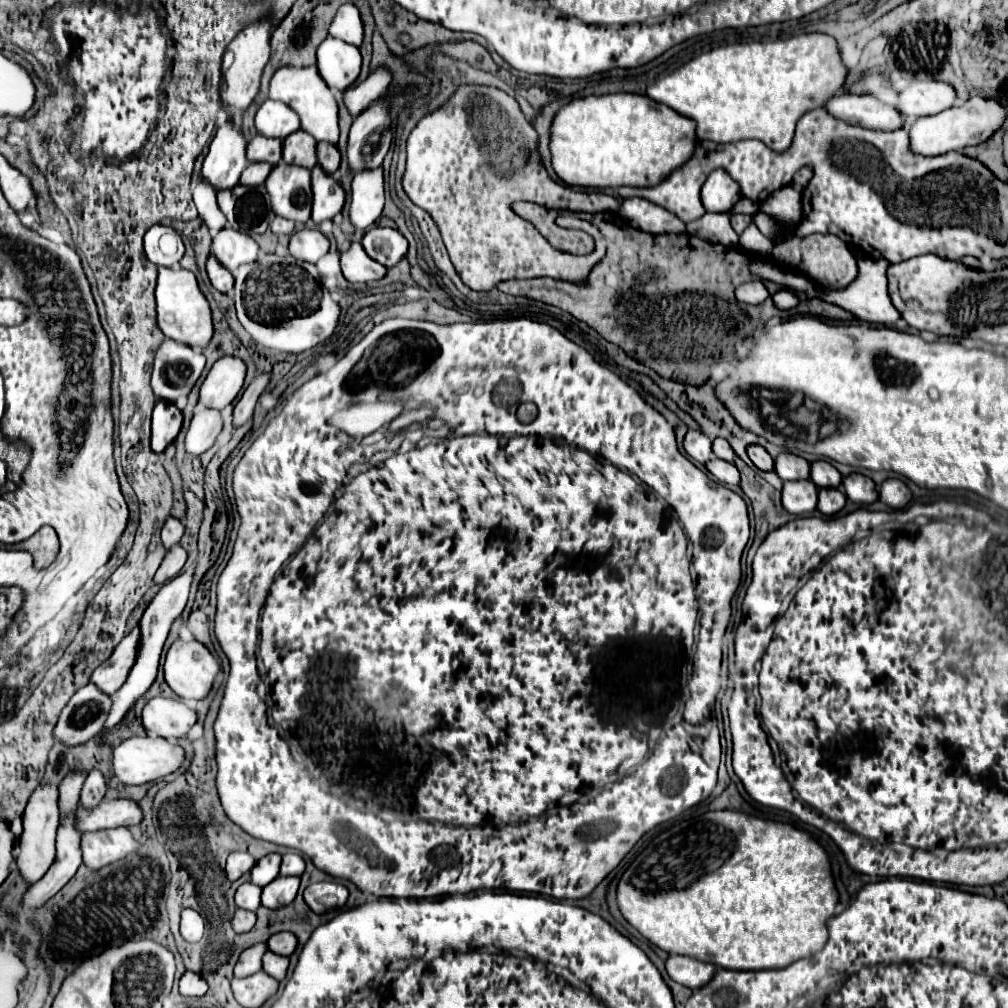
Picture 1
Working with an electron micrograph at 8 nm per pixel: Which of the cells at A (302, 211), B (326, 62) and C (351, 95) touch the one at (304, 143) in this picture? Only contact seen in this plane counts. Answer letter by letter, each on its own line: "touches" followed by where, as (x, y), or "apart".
A: touches (295, 165)
B: apart
C: apart

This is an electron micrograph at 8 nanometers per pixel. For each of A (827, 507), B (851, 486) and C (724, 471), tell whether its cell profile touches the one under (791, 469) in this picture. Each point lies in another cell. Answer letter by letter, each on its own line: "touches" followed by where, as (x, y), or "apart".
A: apart
B: apart
C: apart

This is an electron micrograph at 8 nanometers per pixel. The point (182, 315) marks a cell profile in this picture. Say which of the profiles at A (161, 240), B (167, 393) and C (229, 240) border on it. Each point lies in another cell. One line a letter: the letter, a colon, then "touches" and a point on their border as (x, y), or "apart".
A: touches (167, 267)
B: touches (175, 341)
C: apart

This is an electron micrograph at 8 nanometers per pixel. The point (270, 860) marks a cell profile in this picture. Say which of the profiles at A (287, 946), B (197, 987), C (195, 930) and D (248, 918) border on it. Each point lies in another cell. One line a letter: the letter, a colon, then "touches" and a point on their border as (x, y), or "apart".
A: apart
B: apart
C: apart
D: apart

